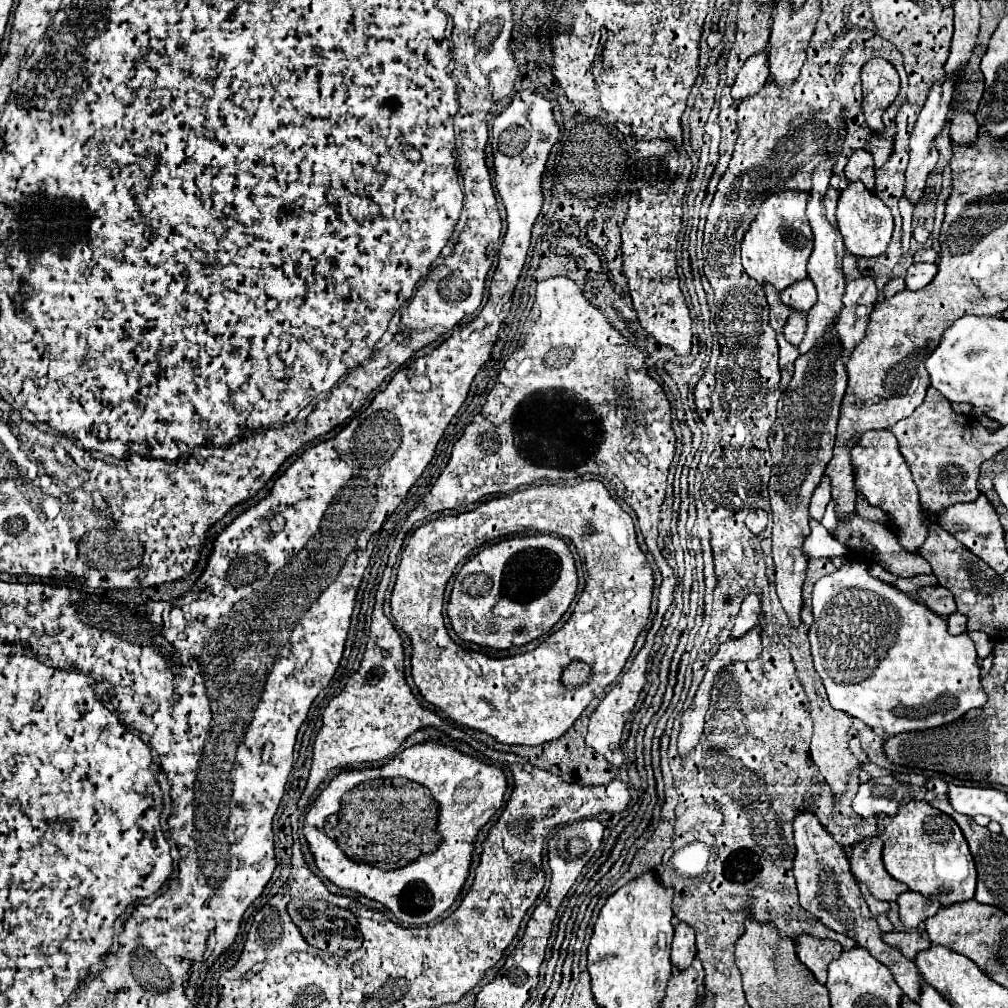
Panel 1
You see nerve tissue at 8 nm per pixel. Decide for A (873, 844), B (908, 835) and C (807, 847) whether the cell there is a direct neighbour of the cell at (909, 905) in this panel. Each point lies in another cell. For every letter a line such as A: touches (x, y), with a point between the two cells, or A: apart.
A: touches (899, 894)
B: touches (925, 896)
C: apart

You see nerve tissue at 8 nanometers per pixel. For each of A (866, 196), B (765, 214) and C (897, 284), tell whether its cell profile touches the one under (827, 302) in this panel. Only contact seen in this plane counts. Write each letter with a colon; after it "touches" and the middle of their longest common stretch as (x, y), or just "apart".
A: touches (842, 237)
B: touches (812, 234)
C: apart

